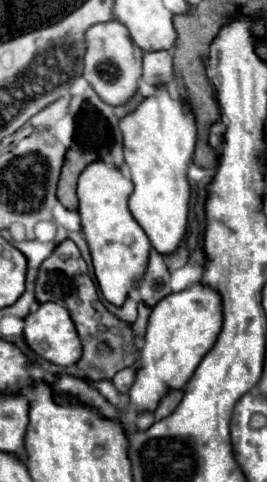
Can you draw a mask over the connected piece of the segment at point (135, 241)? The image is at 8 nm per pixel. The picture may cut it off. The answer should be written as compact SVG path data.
M94 160L78 176L78 212L82 218L82 232L90 246L94 274L104 298L116 306L122 306L132 284L144 276L152 248L146 232L128 210L130 192L132 180L118 168L104 164L104 160Z

